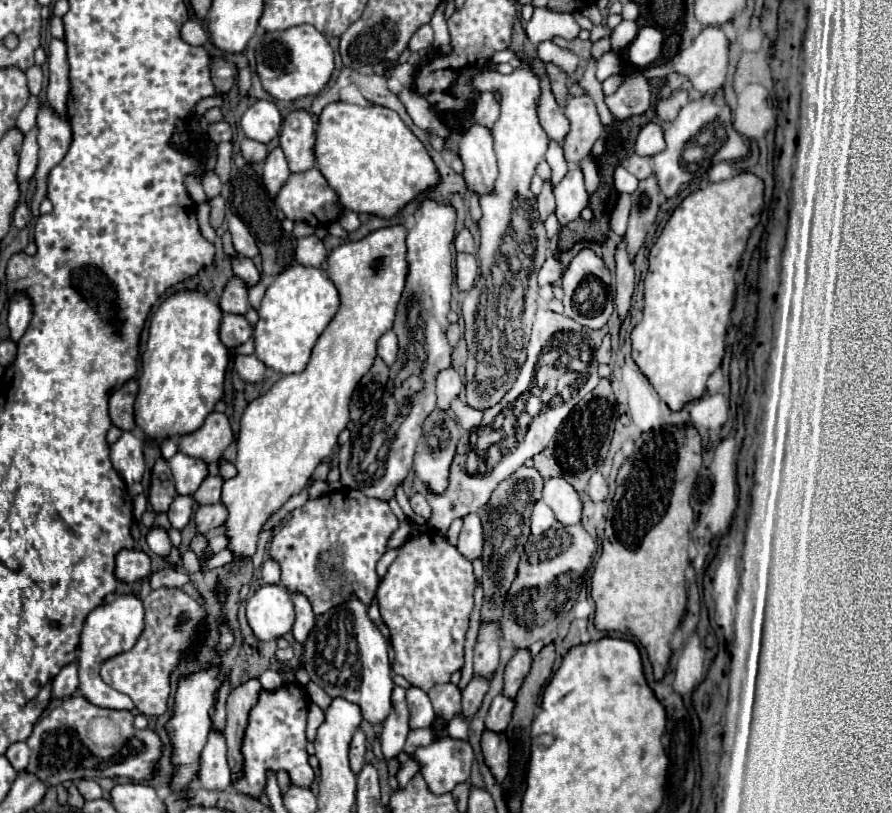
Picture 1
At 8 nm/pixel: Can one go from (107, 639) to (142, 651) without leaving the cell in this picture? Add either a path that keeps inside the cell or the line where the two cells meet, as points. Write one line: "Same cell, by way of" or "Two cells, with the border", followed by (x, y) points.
Two cells, with the border (103, 680), (100, 674), (103, 662), (113, 658), (113, 656), (122, 654), (124, 651), (131, 650), (137, 643), (144, 628), (144, 610)

